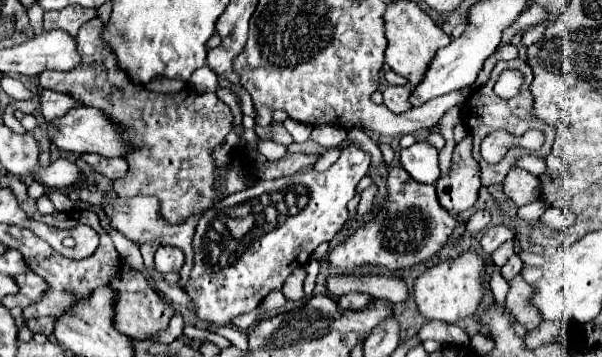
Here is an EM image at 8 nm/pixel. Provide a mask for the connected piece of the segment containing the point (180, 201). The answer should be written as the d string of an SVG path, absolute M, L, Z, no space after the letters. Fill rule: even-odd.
M100 17L88 21L82 25L82 29L76 35L78 41L78 51L82 55L82 65L76 71L60 73L60 71L46 71L40 75L40 85L50 91L58 93L68 93L74 99L82 101L88 107L102 109L106 115L110 115L124 131L124 139L130 139L132 143L138 145L136 151L126 155L126 161L130 165L128 173L124 179L114 181L114 191L118 197L136 197L136 195L152 195L160 201L160 217L168 221L170 225L186 221L186 217L194 213L206 211L216 193L214 193L214 163L212 163L212 149L220 145L226 137L226 133L232 129L232 115L230 107L222 103L216 93L198 93L190 85L186 85L180 93L152 93L146 91L140 85L134 85L126 73L120 71L118 57L112 53L112 47L108 41L104 41L104 29L106 25L100 21Z

